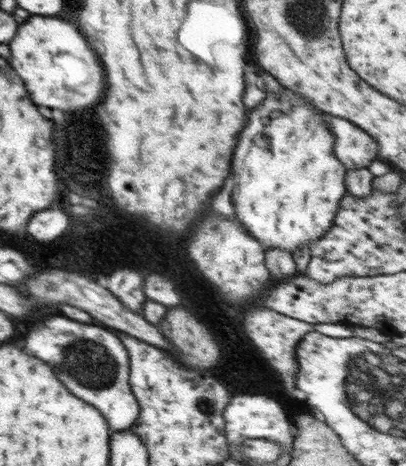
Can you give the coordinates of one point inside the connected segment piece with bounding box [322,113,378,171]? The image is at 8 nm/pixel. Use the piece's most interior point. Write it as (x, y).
(355, 148)

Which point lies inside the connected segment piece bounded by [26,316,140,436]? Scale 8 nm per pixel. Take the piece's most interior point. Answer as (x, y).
(93, 363)

